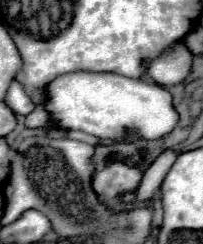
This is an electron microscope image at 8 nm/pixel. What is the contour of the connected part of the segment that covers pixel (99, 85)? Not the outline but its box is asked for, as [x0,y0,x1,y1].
[49,72,179,142]

